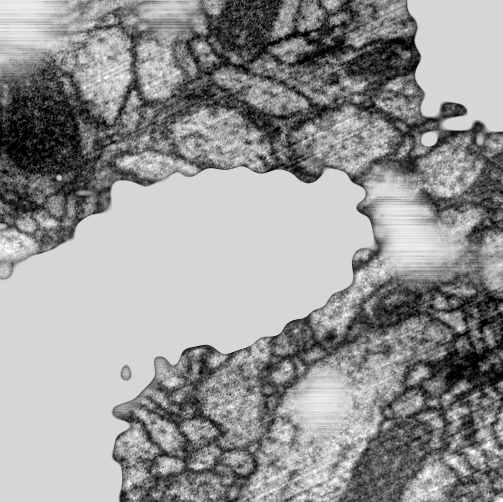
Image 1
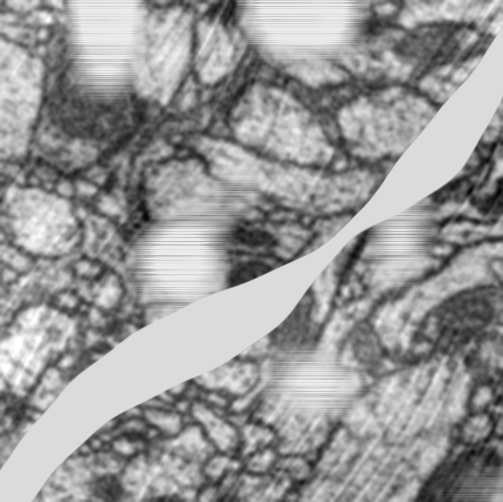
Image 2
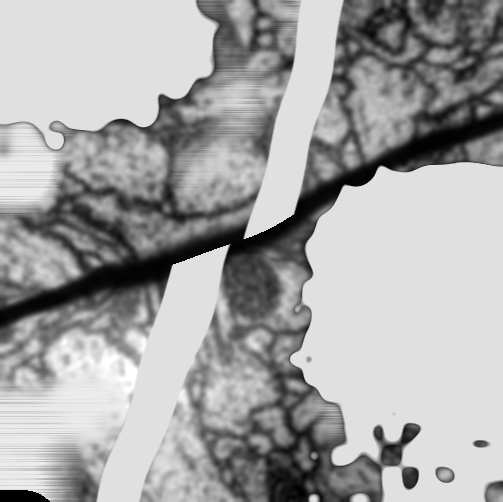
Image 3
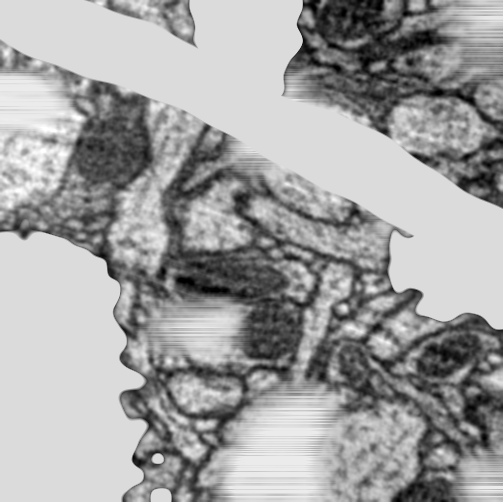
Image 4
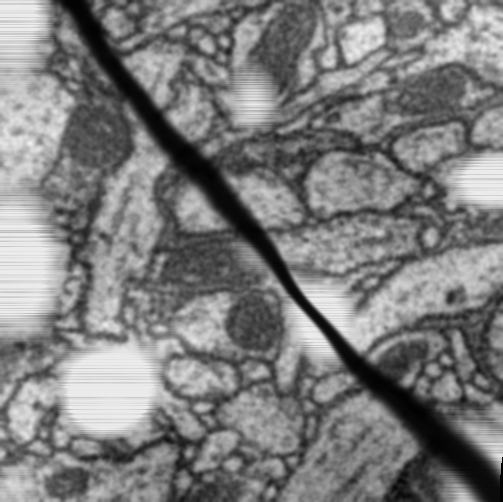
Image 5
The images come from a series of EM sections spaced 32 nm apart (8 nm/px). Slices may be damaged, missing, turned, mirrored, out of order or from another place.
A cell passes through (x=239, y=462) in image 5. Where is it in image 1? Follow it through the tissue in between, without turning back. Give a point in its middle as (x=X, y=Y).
(x=200, y=461)

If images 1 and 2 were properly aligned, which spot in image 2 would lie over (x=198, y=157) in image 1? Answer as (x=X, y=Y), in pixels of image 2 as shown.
(x=253, y=142)

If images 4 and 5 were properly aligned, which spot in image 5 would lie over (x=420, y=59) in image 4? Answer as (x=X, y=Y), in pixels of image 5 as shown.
(x=337, y=116)

